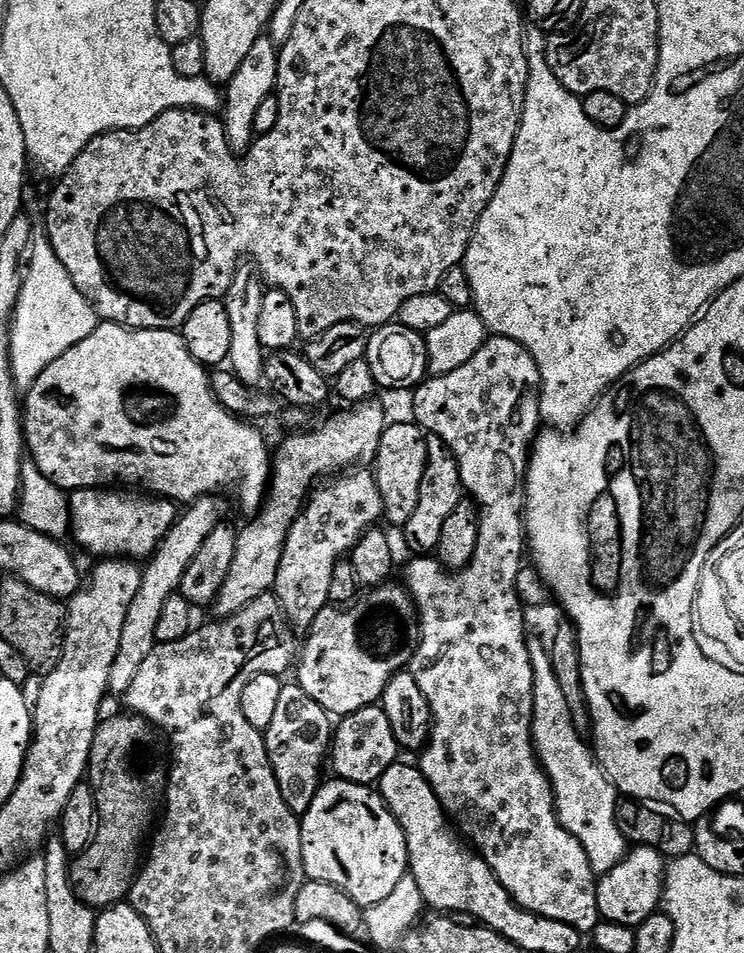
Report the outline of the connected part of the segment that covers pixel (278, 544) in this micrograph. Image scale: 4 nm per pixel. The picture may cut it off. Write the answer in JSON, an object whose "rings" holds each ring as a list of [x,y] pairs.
{"rings":[[[370,399],[364,404],[344,410],[348,412],[340,412],[337,416],[330,417],[321,428],[313,427],[311,430],[288,434],[281,442],[280,449],[277,452],[275,449],[266,499],[260,511],[249,519],[252,521],[244,529],[241,527],[237,531],[230,574],[226,574],[222,590],[210,605],[213,617],[233,616],[238,610],[250,606],[254,598],[262,598],[275,589],[288,531],[292,523],[300,517],[300,512],[317,481],[329,474],[351,470],[357,466],[368,466],[375,461],[386,427],[384,408],[376,403],[375,399]]]}

